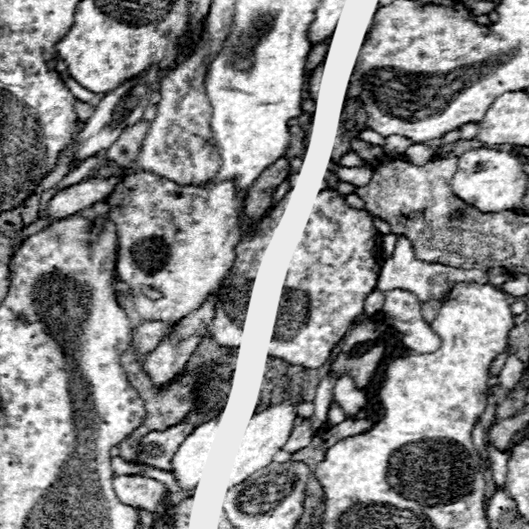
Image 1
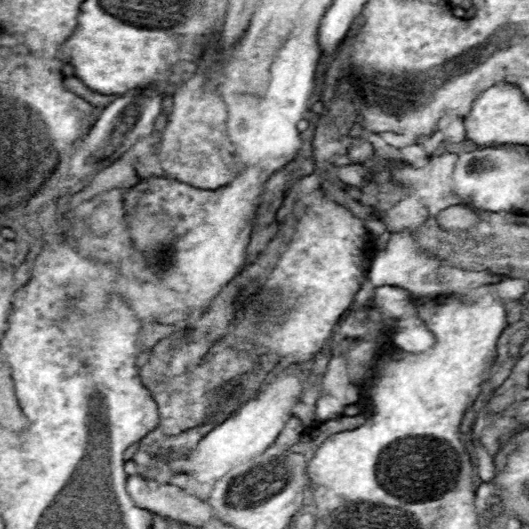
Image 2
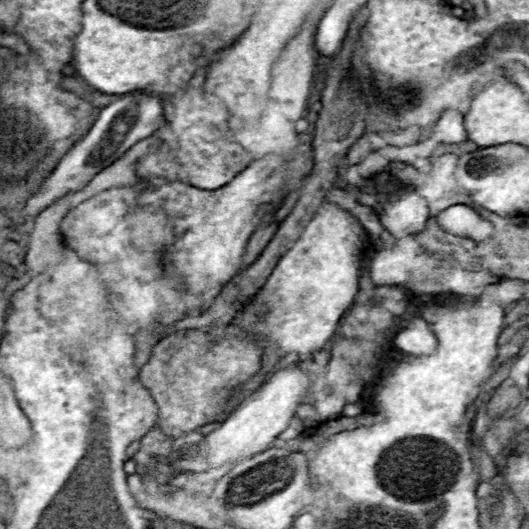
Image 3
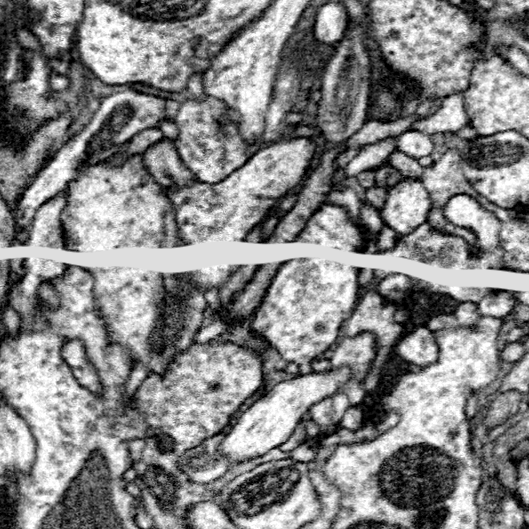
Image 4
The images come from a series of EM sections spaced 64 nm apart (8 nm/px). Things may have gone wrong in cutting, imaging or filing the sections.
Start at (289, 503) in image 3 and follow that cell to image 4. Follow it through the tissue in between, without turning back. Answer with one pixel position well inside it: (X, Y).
(271, 502)

